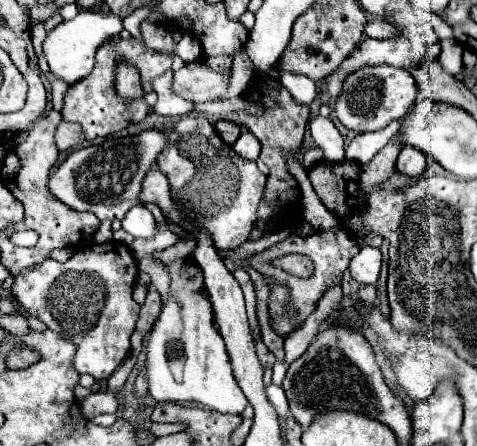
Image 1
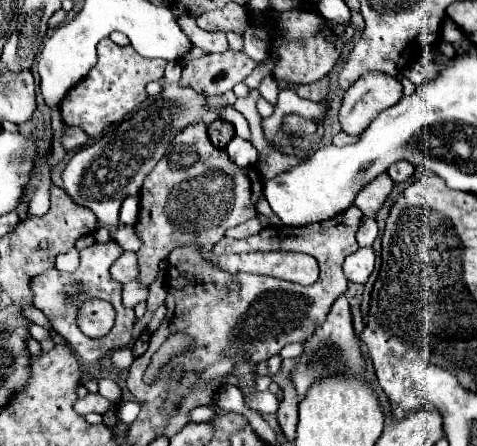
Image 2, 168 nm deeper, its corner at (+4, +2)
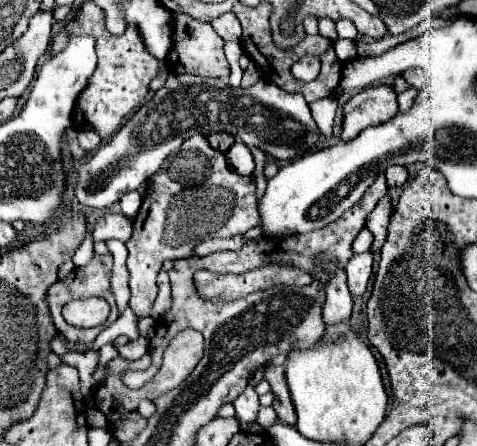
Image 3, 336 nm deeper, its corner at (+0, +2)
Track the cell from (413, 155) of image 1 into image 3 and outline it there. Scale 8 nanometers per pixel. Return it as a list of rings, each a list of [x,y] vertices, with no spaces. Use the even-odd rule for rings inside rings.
[[[390,166],[386,170],[386,182],[388,182],[388,188],[394,188],[394,186],[402,186],[406,184],[408,180],[408,170],[404,166]]]

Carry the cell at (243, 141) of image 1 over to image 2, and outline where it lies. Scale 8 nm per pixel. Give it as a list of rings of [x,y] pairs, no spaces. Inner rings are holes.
[[[238,136],[232,138],[232,142],[226,146],[226,152],[228,152],[230,160],[234,164],[238,164],[240,168],[254,168],[256,162],[258,162],[256,148],[250,142],[246,142],[246,140],[238,138]]]

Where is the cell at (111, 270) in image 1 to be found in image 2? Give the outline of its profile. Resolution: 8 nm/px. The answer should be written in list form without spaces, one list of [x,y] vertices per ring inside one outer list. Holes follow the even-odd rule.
[[[112,240],[106,242],[106,244],[98,244],[98,242],[96,242],[94,246],[80,250],[80,266],[78,266],[76,272],[70,274],[70,272],[60,272],[60,270],[56,270],[56,268],[52,268],[52,270],[36,276],[36,278],[30,282],[30,286],[32,286],[32,290],[34,290],[34,306],[46,314],[46,318],[48,318],[50,324],[52,324],[52,328],[72,346],[72,350],[80,356],[80,360],[82,360],[84,366],[96,364],[96,362],[104,356],[104,352],[116,350],[116,348],[124,348],[124,346],[128,346],[130,340],[132,340],[134,310],[122,306],[122,298],[120,298],[122,286],[120,286],[116,280],[112,280],[112,276],[110,276],[110,272],[108,272],[110,264],[112,264],[120,254],[122,254],[122,248],[120,248],[116,242],[112,242]],[[88,298],[102,298],[102,300],[110,302],[110,304],[114,306],[114,310],[116,310],[114,328],[112,328],[106,336],[96,338],[96,340],[84,336],[84,334],[80,332],[80,328],[76,326],[76,310],[78,310],[78,306],[80,306],[84,300],[88,300]]]

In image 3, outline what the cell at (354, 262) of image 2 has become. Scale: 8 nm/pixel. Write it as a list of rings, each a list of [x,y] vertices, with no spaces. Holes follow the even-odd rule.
[[[372,252],[354,254],[350,262],[346,264],[346,276],[348,276],[348,288],[354,296],[362,296],[366,292],[368,280],[372,276]]]

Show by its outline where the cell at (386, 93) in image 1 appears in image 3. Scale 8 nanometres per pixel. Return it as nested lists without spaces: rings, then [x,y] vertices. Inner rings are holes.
[[[390,84],[370,86],[346,102],[340,138],[352,140],[364,128],[382,124],[390,120],[396,112],[398,112],[398,102],[394,88]]]

